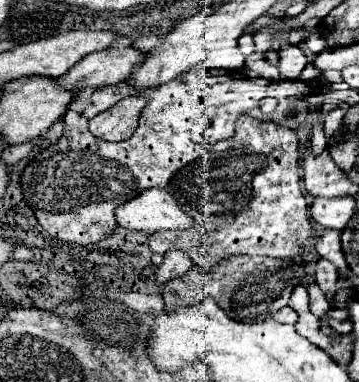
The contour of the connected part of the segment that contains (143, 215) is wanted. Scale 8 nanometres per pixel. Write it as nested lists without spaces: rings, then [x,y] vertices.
[[[148,188],[140,196],[118,206],[116,222],[126,230],[140,230],[146,234],[192,226],[192,218],[188,218],[172,194],[162,188]]]

